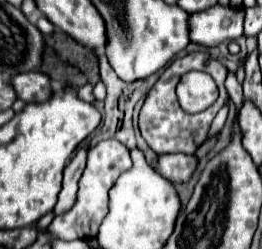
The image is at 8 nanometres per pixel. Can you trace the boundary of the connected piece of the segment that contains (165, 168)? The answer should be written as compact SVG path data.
M172 153L166 157L158 157L156 171L170 179L170 181L188 181L190 175L196 169L196 157L194 155L184 155L184 153Z

